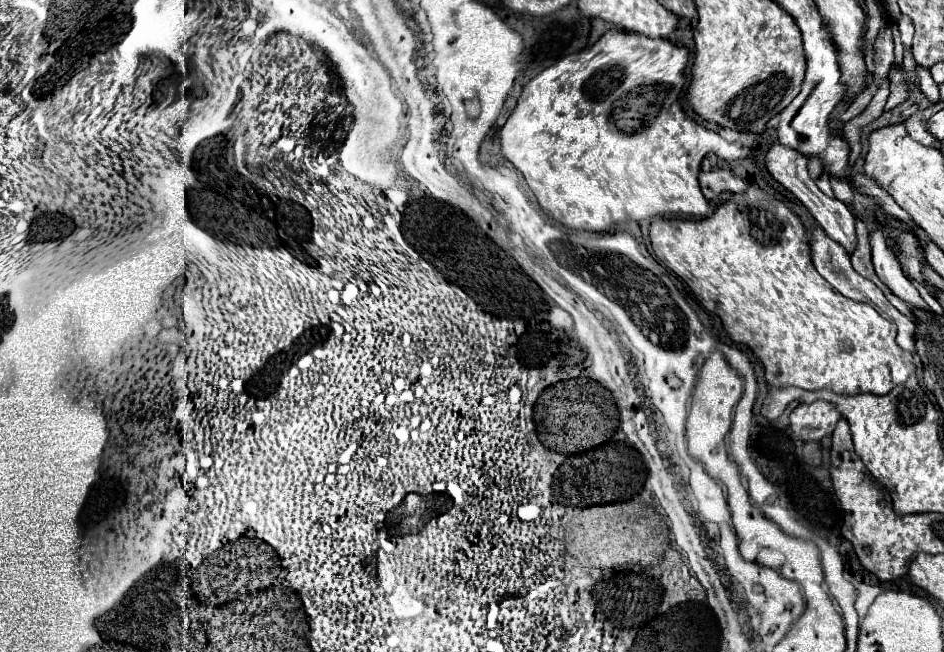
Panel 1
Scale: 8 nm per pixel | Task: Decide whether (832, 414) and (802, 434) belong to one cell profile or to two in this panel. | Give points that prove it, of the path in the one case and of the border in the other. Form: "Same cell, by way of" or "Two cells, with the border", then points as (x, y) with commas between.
Same cell, by way of (819, 433)

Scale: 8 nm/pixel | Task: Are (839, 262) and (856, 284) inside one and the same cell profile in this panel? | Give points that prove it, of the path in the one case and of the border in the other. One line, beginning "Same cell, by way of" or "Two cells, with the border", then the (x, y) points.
Same cell, by way of (848, 272)

